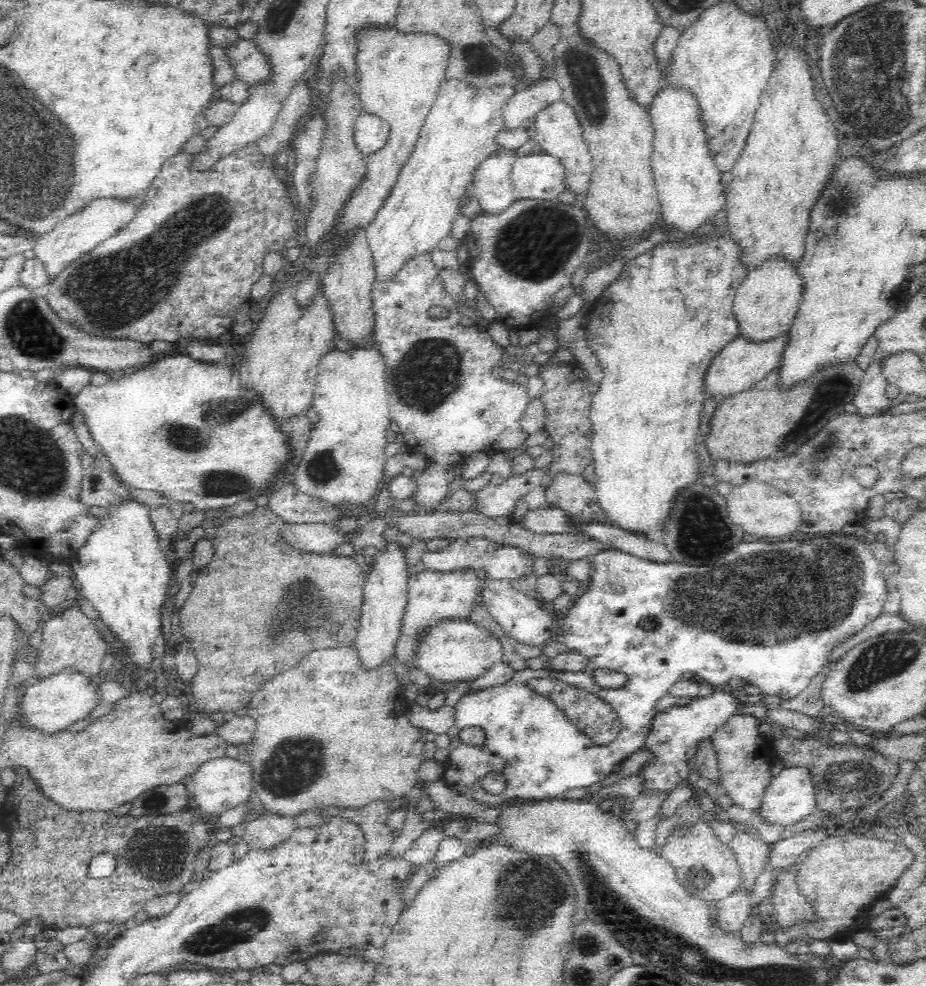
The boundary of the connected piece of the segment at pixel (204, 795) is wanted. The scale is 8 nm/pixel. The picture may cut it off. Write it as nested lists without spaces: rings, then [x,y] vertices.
[[[218,757],[201,764],[192,775],[190,784],[192,807],[197,812],[220,815],[246,802],[253,795],[253,768],[249,761],[236,758]]]

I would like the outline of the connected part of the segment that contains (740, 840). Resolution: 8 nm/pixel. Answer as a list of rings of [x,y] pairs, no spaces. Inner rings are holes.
[[[754,829],[738,831],[729,844],[734,849],[737,863],[741,868],[741,882],[750,894],[756,878],[768,864],[770,844]]]

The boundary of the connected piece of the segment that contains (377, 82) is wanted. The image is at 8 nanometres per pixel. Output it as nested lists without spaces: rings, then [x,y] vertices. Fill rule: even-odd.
[[[368,25],[356,29],[353,38],[355,38],[357,50],[355,54],[355,87],[363,106],[363,112],[384,118],[384,121],[388,120],[390,122],[390,138],[388,138],[388,144],[380,152],[366,157],[366,161],[368,161],[366,180],[358,186],[355,196],[350,203],[345,205],[339,217],[337,232],[343,236],[354,228],[360,228],[360,226],[367,228],[374,220],[382,202],[388,198],[399,168],[413,151],[421,129],[420,126],[423,125],[424,118],[436,98],[439,82],[445,78],[446,66],[450,60],[450,43],[440,35],[428,33],[428,31],[425,33],[418,33],[418,31],[402,33],[395,26]]]

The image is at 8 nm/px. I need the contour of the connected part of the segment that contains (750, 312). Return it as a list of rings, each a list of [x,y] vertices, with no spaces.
[[[782,253],[768,256],[760,266],[749,270],[733,302],[734,316],[742,336],[762,342],[791,330],[804,292],[804,281],[800,273],[799,266],[787,260],[787,256]]]

